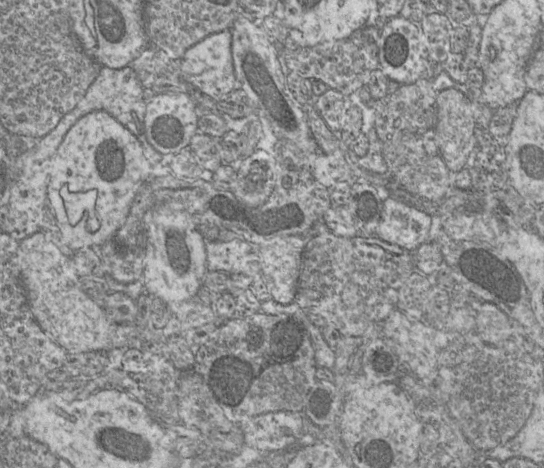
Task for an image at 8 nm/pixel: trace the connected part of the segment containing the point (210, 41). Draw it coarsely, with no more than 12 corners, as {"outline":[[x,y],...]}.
{"outline":[[231,29],[180,59],[182,79],[212,99],[238,86]]}

